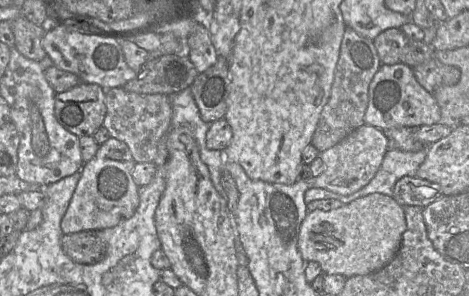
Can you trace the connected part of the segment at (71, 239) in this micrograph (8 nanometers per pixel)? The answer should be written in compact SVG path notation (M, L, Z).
M85 230L63 234L61 246L64 253L78 264L95 264L102 261L107 253L107 245L99 237L99 231Z

